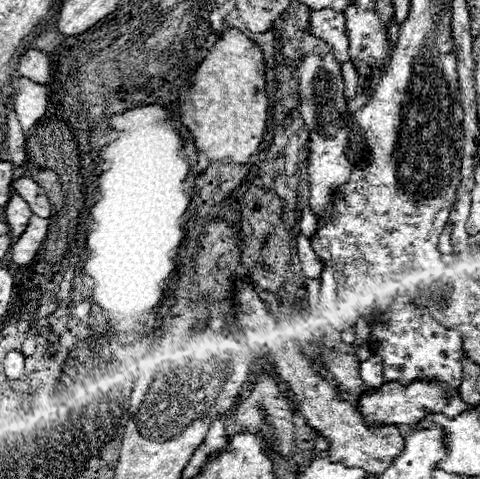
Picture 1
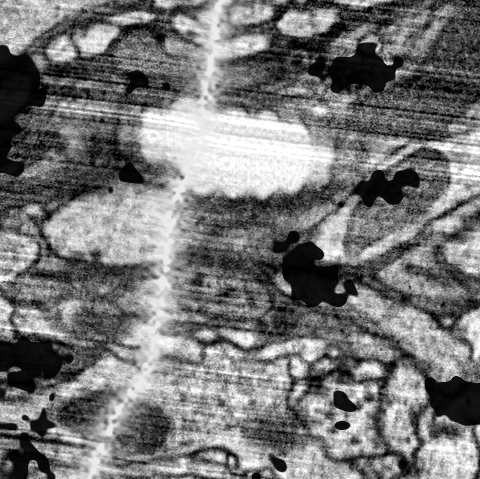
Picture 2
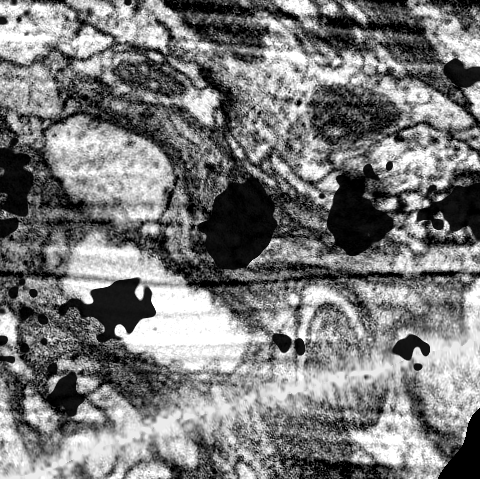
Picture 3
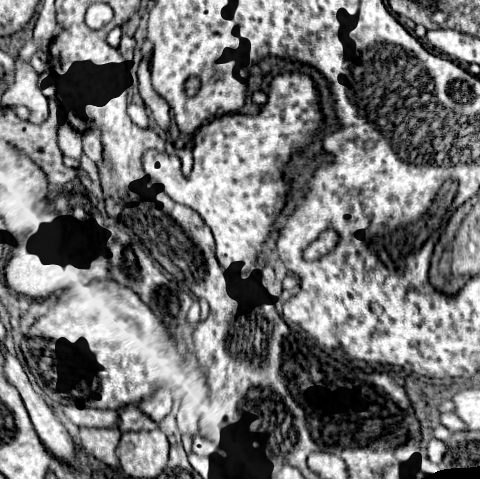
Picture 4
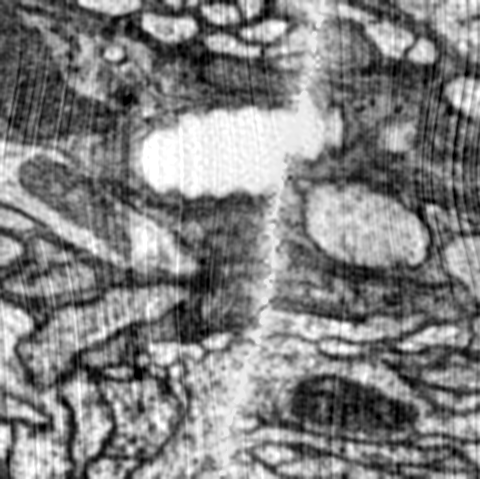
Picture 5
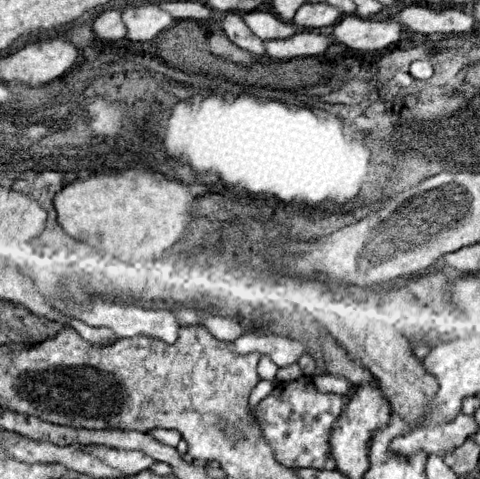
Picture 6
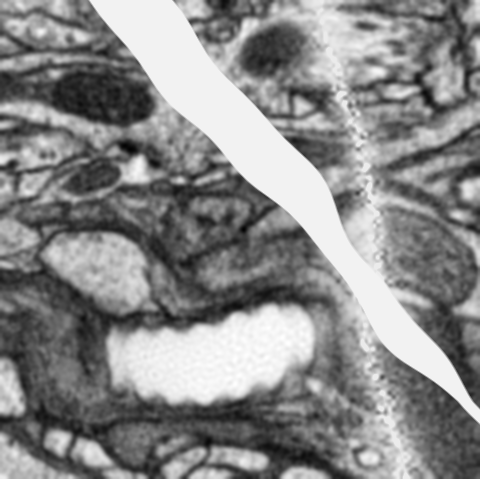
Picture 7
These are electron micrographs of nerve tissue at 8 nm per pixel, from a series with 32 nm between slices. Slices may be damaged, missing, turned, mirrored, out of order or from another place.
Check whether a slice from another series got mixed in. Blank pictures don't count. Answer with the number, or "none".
4

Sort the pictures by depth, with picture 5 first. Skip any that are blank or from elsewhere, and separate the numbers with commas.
5, 6, 2, 1, 7, 3

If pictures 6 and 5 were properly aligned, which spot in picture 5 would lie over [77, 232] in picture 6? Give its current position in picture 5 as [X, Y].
[408, 260]

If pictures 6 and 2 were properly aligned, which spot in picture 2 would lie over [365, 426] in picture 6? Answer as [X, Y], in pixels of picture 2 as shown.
[407, 405]

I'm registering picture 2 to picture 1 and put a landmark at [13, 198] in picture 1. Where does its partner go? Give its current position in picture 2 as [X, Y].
[195, 10]

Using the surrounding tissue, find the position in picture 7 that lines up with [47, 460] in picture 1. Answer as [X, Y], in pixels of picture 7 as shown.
[450, 427]

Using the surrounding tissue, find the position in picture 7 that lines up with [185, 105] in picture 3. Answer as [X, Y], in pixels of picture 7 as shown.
[124, 183]

